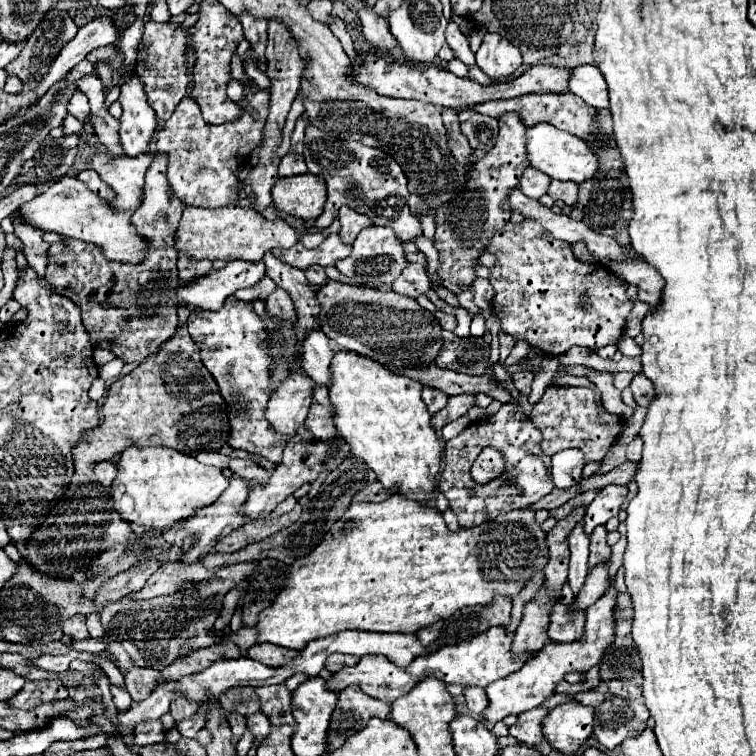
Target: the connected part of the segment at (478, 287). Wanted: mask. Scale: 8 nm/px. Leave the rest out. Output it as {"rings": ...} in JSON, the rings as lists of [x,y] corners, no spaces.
{"rings":[[[476,277],[472,283],[472,291],[474,291],[474,303],[480,309],[490,309],[490,301],[494,297],[494,289],[490,289],[488,279]]]}

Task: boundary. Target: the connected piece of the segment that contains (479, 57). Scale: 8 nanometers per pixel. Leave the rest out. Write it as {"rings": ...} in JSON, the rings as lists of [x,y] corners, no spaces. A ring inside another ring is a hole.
{"rings":[[[486,33],[476,51],[476,65],[492,79],[512,75],[522,65],[520,49],[506,41],[500,33]]]}

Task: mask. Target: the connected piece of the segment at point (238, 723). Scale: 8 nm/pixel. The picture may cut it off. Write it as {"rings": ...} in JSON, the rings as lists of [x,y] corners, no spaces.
{"rings":[[[230,713],[228,722],[232,731],[232,743],[236,745],[247,728],[245,717],[238,713]]]}

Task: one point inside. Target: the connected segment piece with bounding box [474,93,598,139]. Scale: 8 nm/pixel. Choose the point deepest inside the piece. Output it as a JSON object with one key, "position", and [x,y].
{"position":[567,111]}

